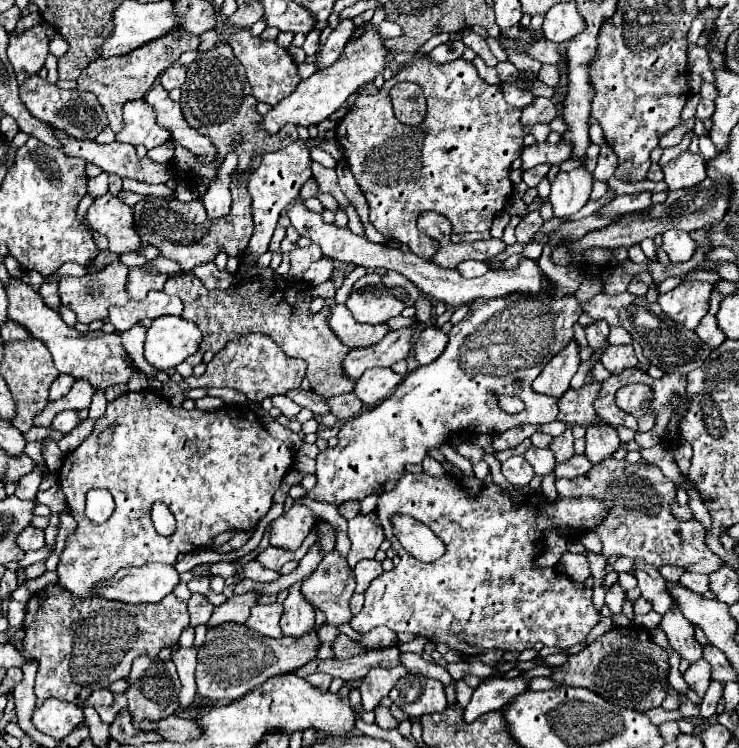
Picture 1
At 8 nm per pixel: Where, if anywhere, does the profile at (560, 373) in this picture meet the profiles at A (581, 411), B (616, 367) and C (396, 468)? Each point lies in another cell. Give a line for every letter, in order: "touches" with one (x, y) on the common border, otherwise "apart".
A: touches (564, 394)
B: apart
C: touches (542, 370)

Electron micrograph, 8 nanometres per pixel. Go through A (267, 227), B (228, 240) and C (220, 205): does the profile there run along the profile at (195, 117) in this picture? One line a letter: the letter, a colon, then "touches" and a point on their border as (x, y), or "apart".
A: touches (279, 150)
B: touches (250, 164)
C: touches (223, 161)

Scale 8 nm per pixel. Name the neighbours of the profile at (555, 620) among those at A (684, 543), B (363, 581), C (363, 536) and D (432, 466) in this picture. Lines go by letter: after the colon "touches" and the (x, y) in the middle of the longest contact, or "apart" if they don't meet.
A: touches (594, 497)
B: touches (371, 581)
C: touches (379, 524)
D: touches (431, 474)

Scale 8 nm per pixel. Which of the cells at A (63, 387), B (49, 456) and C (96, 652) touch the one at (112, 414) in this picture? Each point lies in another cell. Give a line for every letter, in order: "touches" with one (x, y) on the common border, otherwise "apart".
A: apart
B: touches (62, 464)
C: touches (66, 590)

